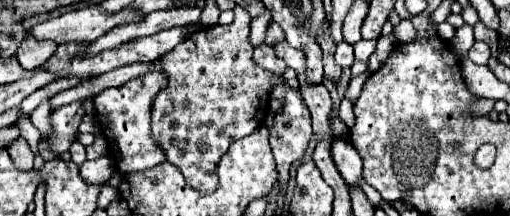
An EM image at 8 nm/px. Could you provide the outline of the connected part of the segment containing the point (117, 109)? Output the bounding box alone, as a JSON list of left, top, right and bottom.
[94,71,168,173]

